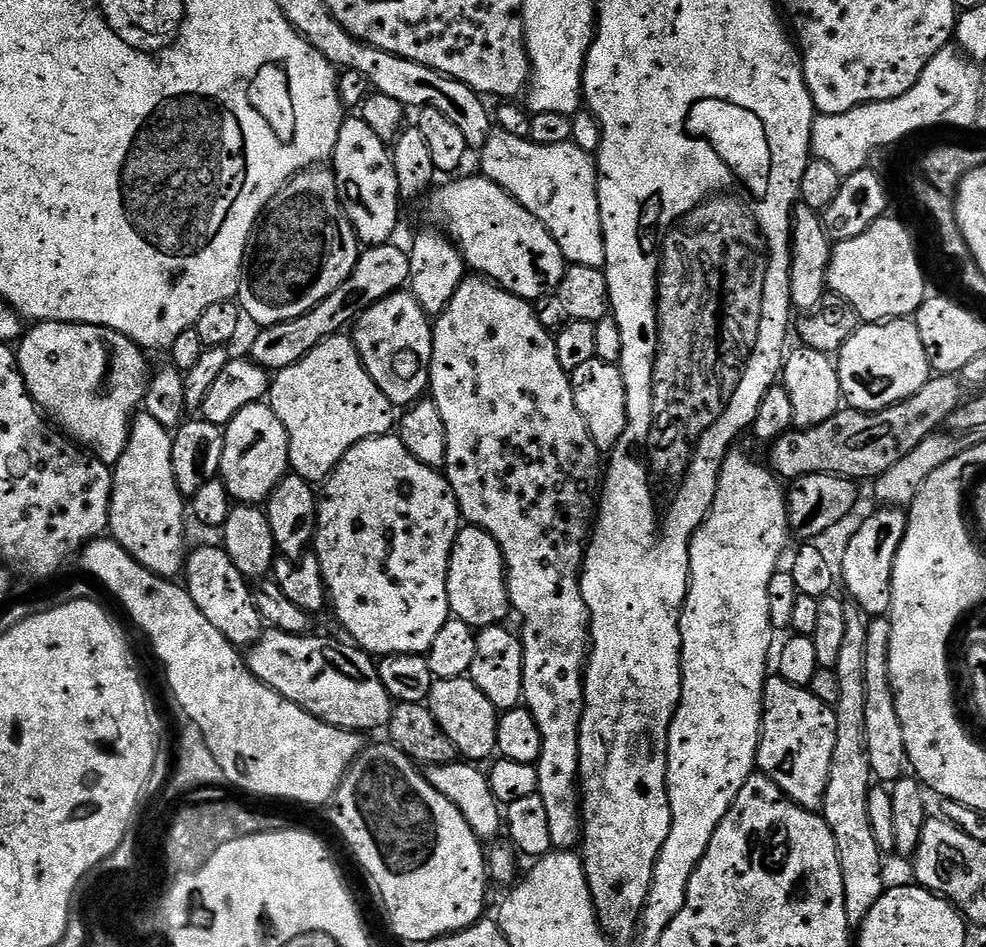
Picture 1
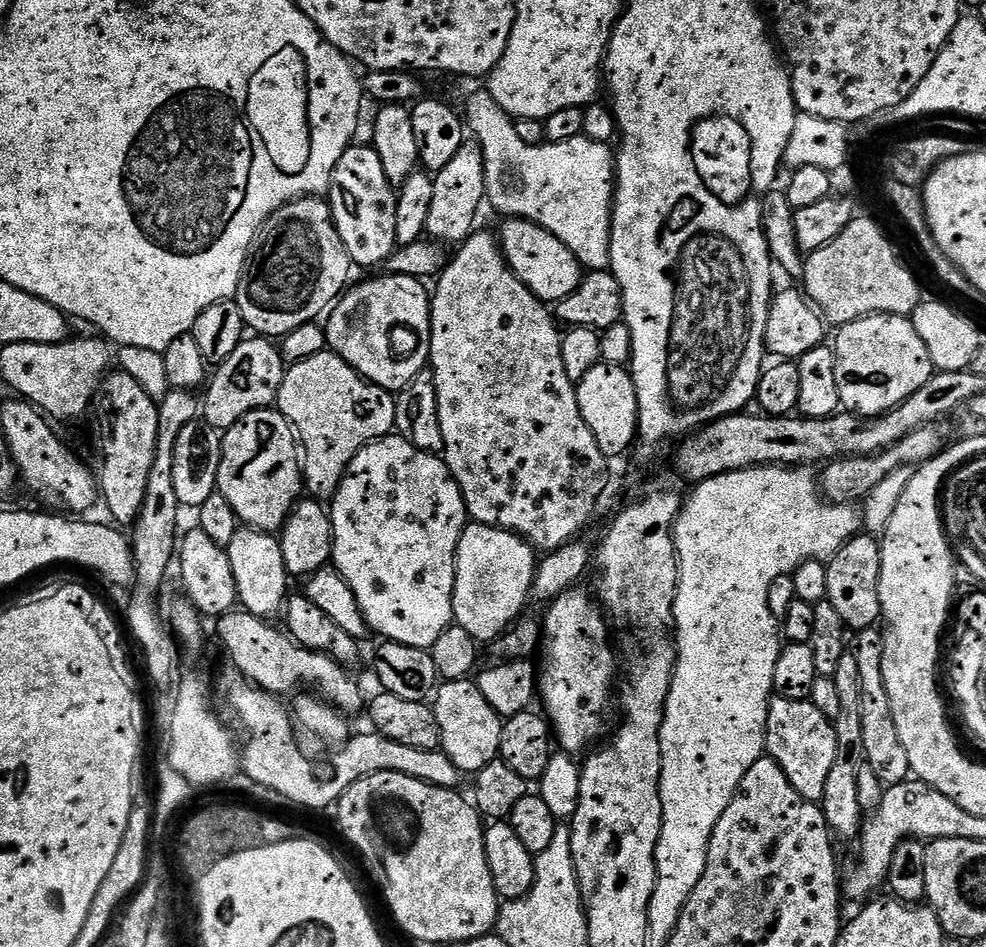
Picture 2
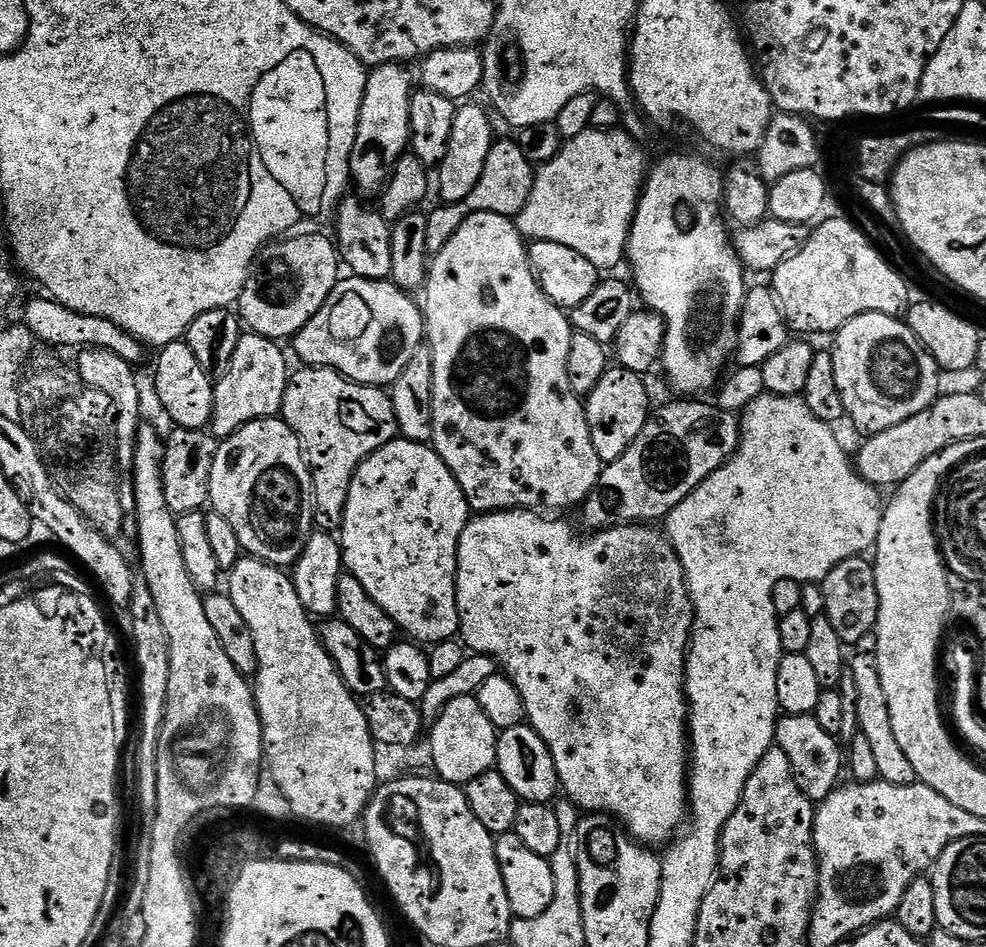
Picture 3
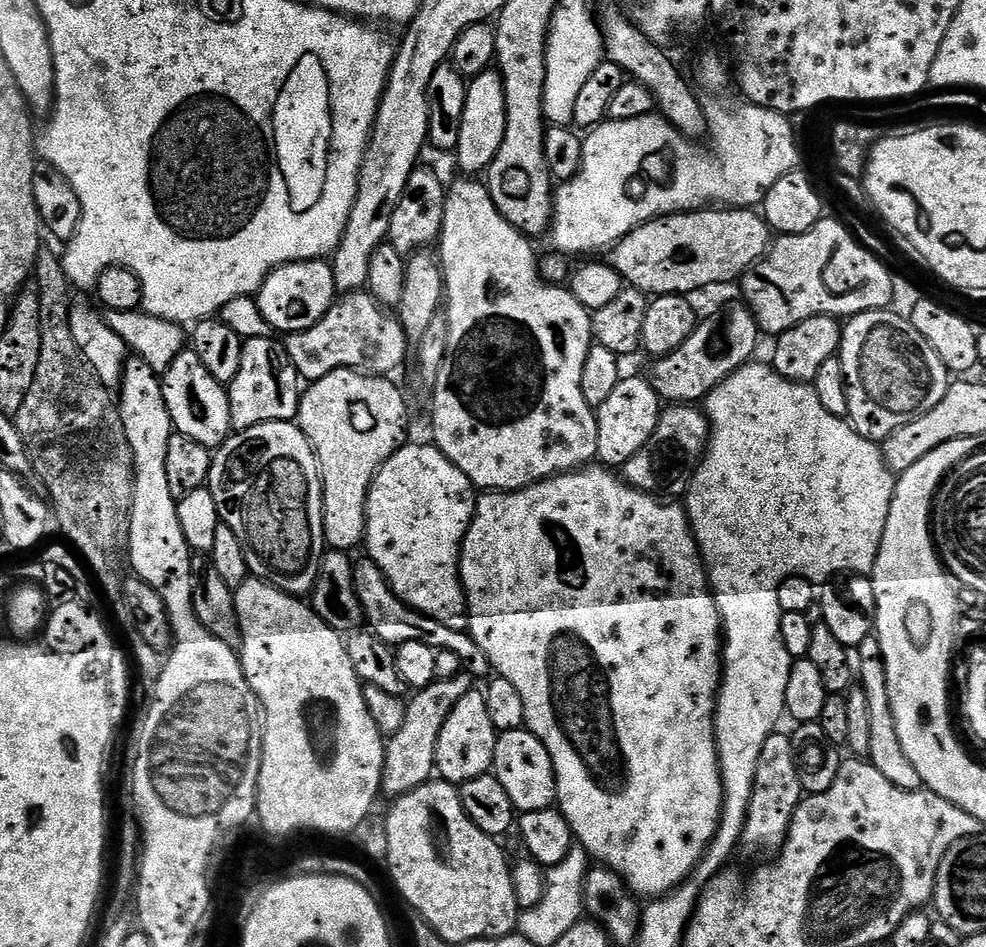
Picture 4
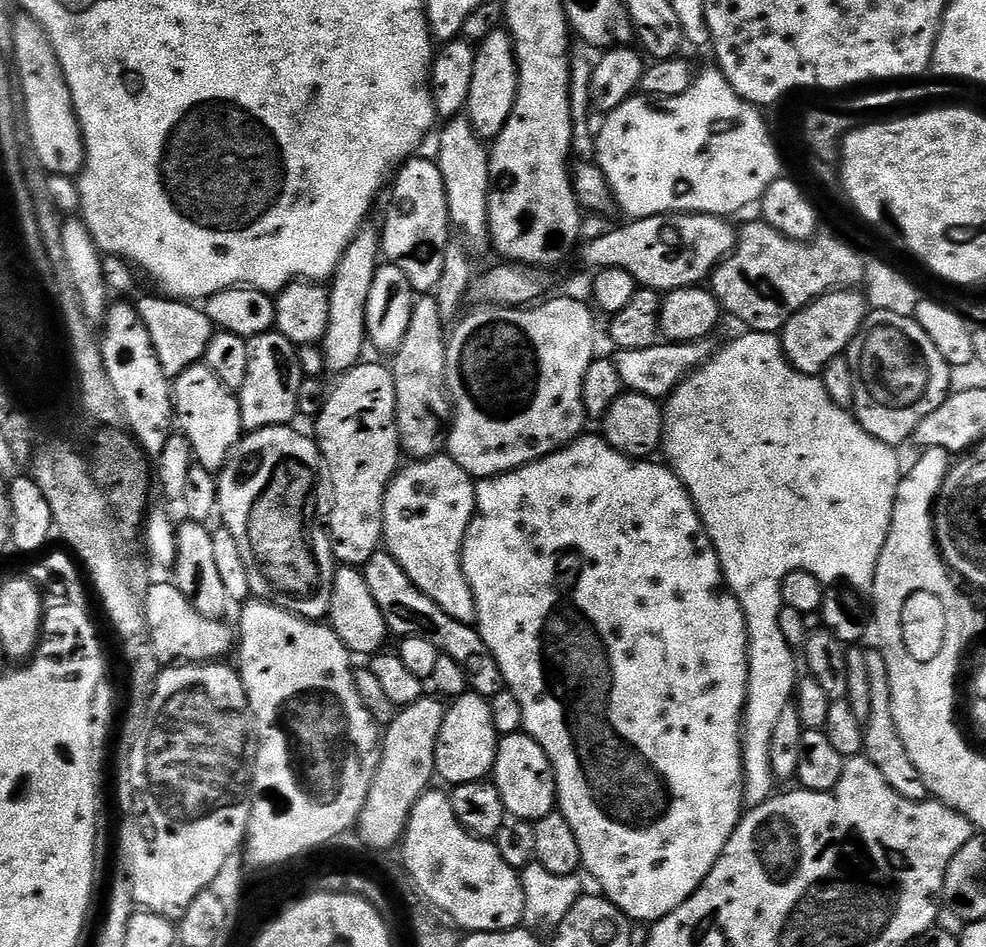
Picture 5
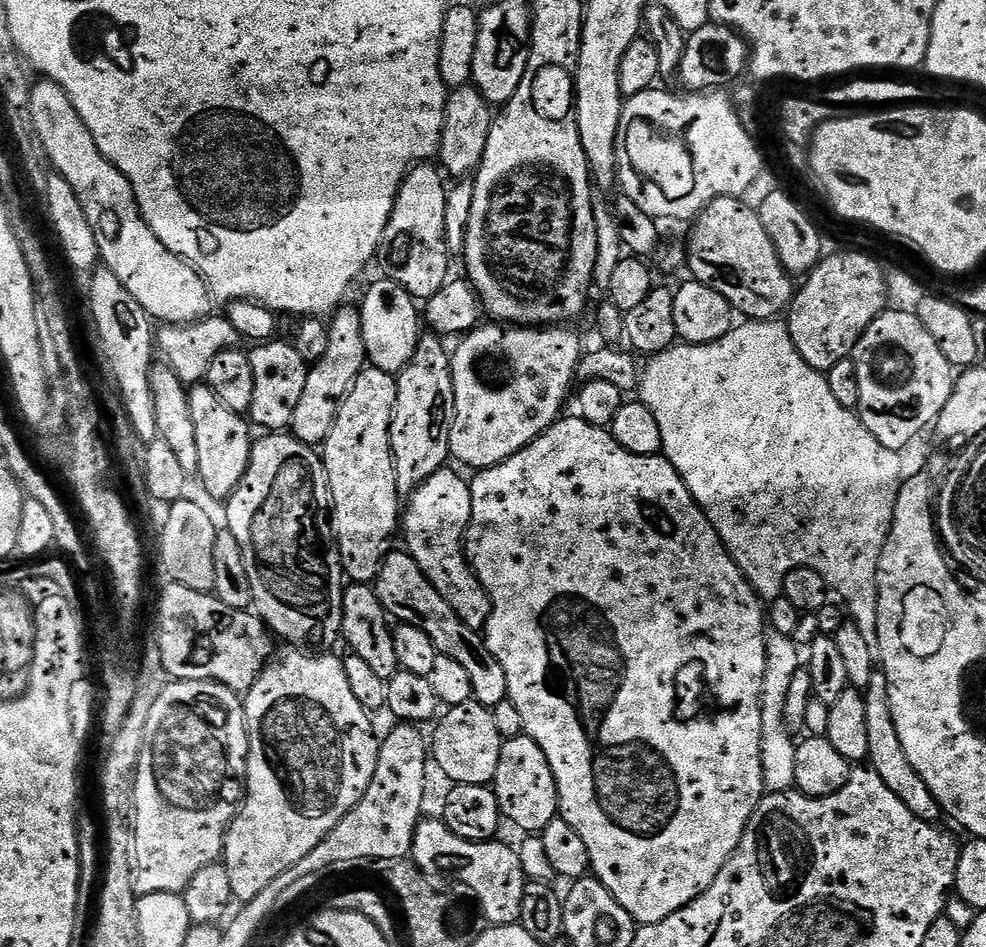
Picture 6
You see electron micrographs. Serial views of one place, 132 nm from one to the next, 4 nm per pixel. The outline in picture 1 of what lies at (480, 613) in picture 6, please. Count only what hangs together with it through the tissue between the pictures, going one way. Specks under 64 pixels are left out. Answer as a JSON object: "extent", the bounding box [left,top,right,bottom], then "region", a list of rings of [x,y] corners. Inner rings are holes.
{"extent":[314,435,462,658],"region":[[[399,435],[372,436],[355,444],[342,458],[342,462],[331,472],[318,492],[316,502],[316,535],[314,537],[314,551],[326,589],[330,608],[336,611],[340,624],[349,632],[351,643],[357,648],[363,648],[365,652],[376,658],[397,656],[398,654],[410,654],[418,656],[427,654],[434,638],[438,638],[438,630],[446,626],[450,618],[448,607],[448,563],[452,557],[452,547],[456,541],[456,535],[460,533],[462,517],[460,503],[456,501],[454,490],[450,486],[447,475],[443,471],[426,466],[406,450]]]}

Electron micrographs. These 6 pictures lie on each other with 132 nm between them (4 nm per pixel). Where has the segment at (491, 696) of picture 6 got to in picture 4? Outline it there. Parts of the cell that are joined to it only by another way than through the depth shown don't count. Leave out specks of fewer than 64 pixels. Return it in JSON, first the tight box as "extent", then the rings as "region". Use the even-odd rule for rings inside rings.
{"extent":[352,559,493,678],"region":[[[357,559],[353,563],[352,574],[354,590],[358,594],[358,602],[364,611],[367,627],[376,633],[379,640],[385,640],[393,646],[406,642],[426,642],[426,646],[435,648],[437,652],[458,654],[463,671],[473,678],[479,678],[479,676],[488,678],[493,675],[492,664],[486,658],[486,654],[482,654],[482,646],[478,646],[478,642],[474,642],[474,638],[468,632],[450,630],[450,626],[442,626],[442,622],[434,622],[434,618],[414,610],[409,604],[403,604],[392,593],[392,588],[386,582],[382,570],[378,570],[373,560]]]}

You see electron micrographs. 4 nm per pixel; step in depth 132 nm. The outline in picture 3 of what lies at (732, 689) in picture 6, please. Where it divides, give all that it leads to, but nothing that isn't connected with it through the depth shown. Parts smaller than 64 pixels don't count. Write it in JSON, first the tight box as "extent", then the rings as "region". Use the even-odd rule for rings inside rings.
{"extent":[456,508,694,846],"region":[[[511,508],[508,512],[486,512],[473,515],[471,519],[469,519],[468,525],[462,530],[462,538],[458,542],[458,554],[456,555],[456,601],[458,602],[458,614],[460,615],[459,639],[463,641],[473,653],[481,656],[491,656],[492,659],[496,661],[497,665],[499,665],[506,675],[514,682],[514,686],[518,686],[518,694],[522,694],[524,714],[527,723],[538,735],[540,735],[542,742],[546,742],[546,746],[554,758],[556,778],[559,787],[562,789],[562,792],[564,792],[563,795],[571,800],[572,803],[576,805],[577,809],[583,810],[585,813],[604,813],[615,818],[633,837],[635,837],[635,839],[639,840],[640,843],[645,846],[657,846],[656,844],[660,843],[663,845],[665,841],[677,831],[675,828],[679,826],[680,819],[682,819],[683,816],[685,819],[687,799],[686,767],[690,754],[690,744],[686,729],[687,701],[684,694],[684,661],[686,659],[686,649],[692,635],[692,621],[694,619],[692,599],[688,593],[688,583],[684,577],[682,562],[678,558],[674,546],[668,540],[667,535],[665,535],[661,529],[659,532],[656,528],[659,527],[649,526],[644,522],[639,524],[617,524],[614,528],[606,528],[602,532],[594,532],[585,535],[585,540],[576,540],[575,530],[564,521],[564,518],[549,518],[539,511],[529,510],[527,508]]]}

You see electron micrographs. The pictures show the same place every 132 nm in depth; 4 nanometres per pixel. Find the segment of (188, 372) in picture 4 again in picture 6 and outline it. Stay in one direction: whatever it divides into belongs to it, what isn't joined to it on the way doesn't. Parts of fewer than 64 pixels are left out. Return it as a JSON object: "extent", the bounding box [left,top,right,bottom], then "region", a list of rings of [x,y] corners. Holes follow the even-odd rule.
{"extent":[187,383,254,501],"region":[[[207,383],[189,387],[187,394],[198,444],[198,482],[214,499],[227,501],[248,469],[254,443],[253,429],[241,413],[227,408],[222,398],[218,398],[218,394],[208,388]]]}

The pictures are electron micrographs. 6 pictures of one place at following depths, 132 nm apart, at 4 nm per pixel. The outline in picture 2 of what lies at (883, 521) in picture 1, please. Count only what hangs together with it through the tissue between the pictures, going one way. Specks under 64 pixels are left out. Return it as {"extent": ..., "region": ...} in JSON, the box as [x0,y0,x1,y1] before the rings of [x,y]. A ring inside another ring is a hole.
{"extent":[827,534,881,634],"region":[[[868,534],[852,537],[827,561],[828,600],[838,610],[845,628],[859,634],[873,627],[880,614],[880,546],[881,541]]]}

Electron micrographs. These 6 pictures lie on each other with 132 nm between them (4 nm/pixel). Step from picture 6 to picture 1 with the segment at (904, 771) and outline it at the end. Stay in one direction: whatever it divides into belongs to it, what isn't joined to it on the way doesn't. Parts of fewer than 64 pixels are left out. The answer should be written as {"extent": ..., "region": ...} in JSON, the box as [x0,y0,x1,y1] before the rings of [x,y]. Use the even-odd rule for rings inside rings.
{"extent":[866,618,909,786],"region":[[[887,618],[873,619],[866,634],[866,750],[870,754],[872,775],[881,785],[891,786],[905,779],[909,763],[906,737],[902,735],[896,695],[892,693],[890,682],[890,622]]]}

